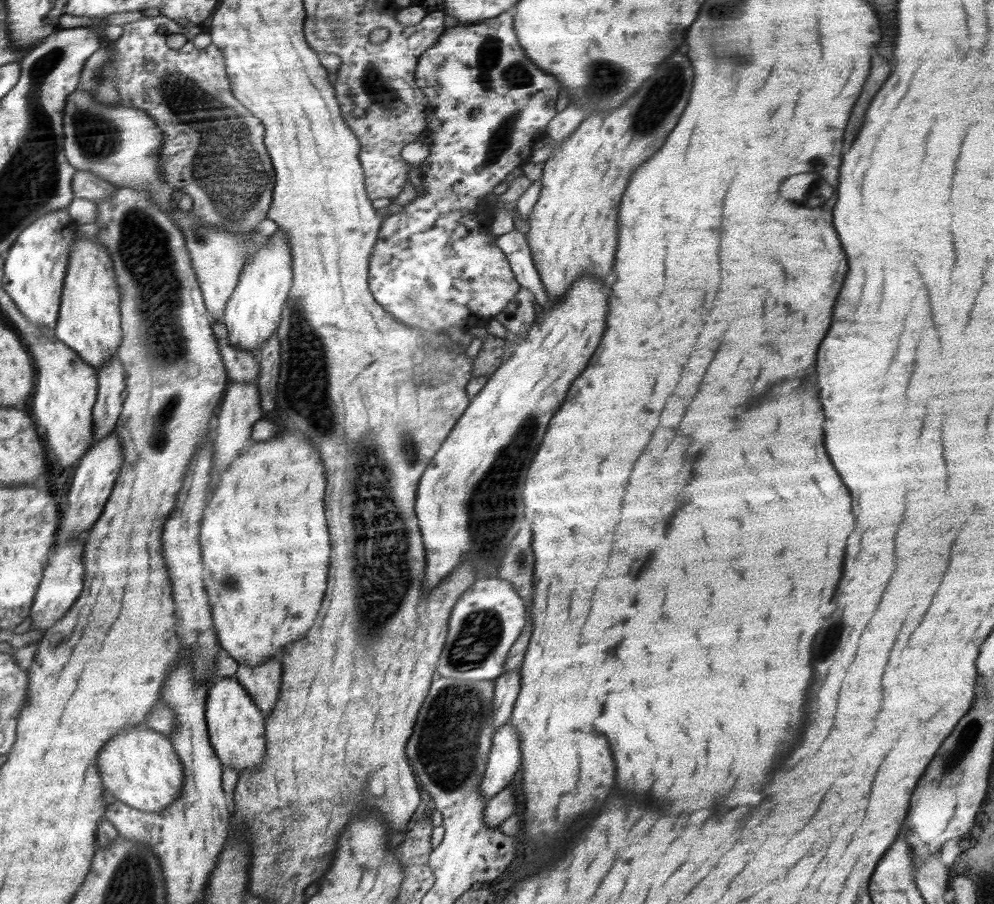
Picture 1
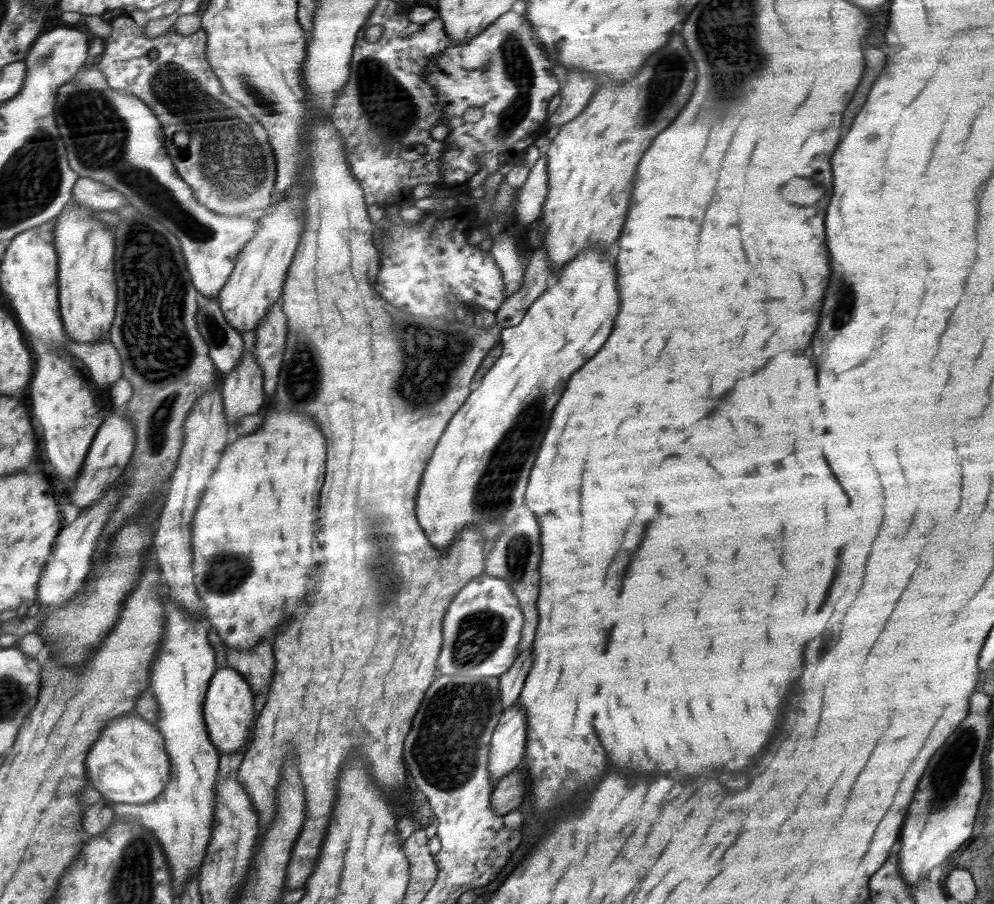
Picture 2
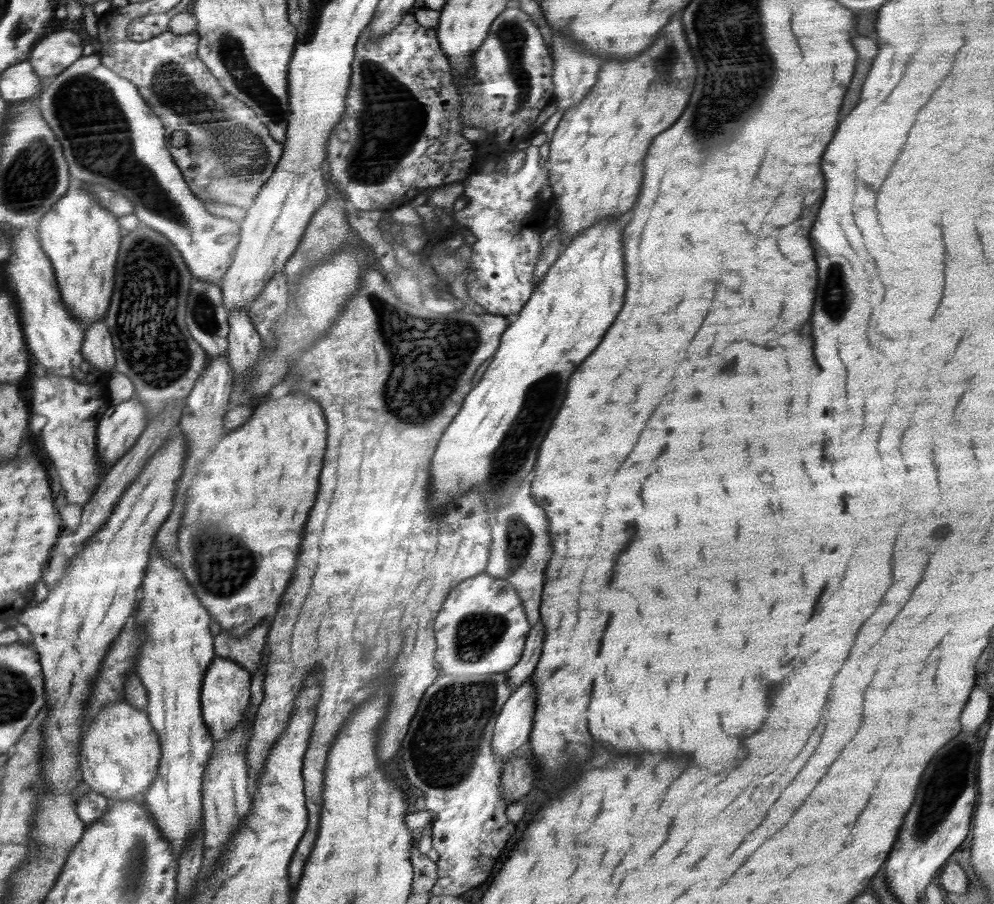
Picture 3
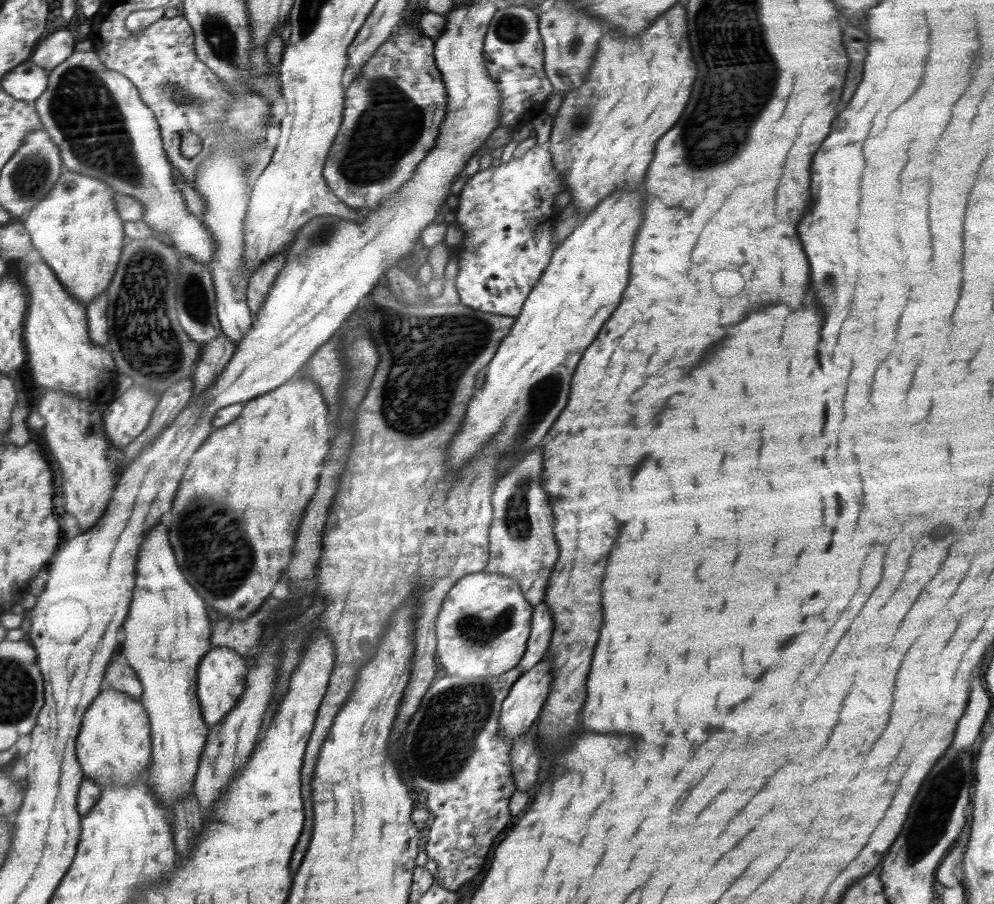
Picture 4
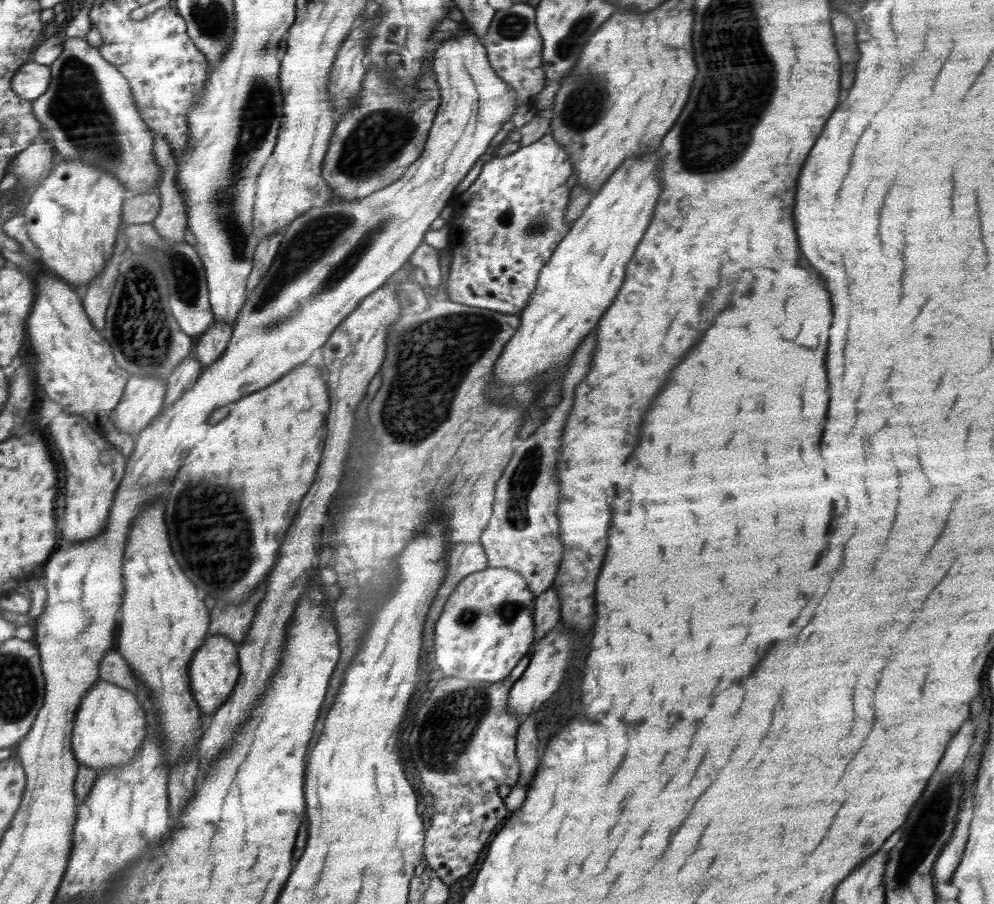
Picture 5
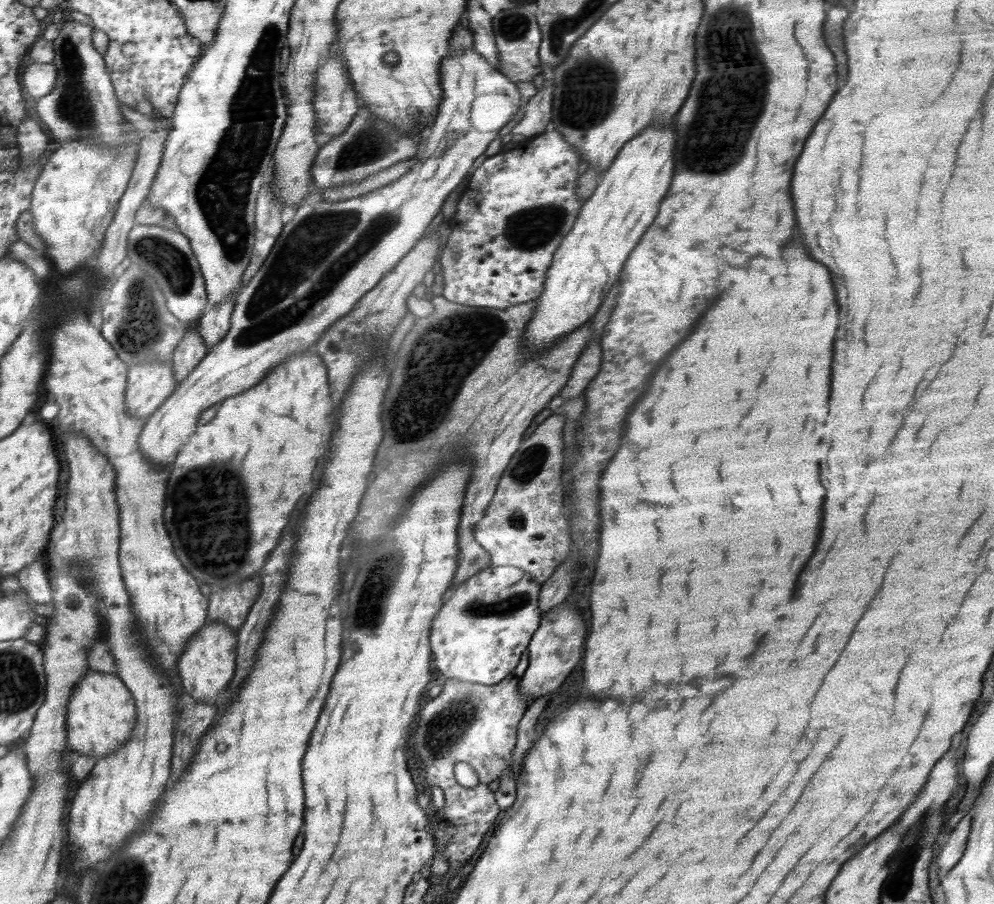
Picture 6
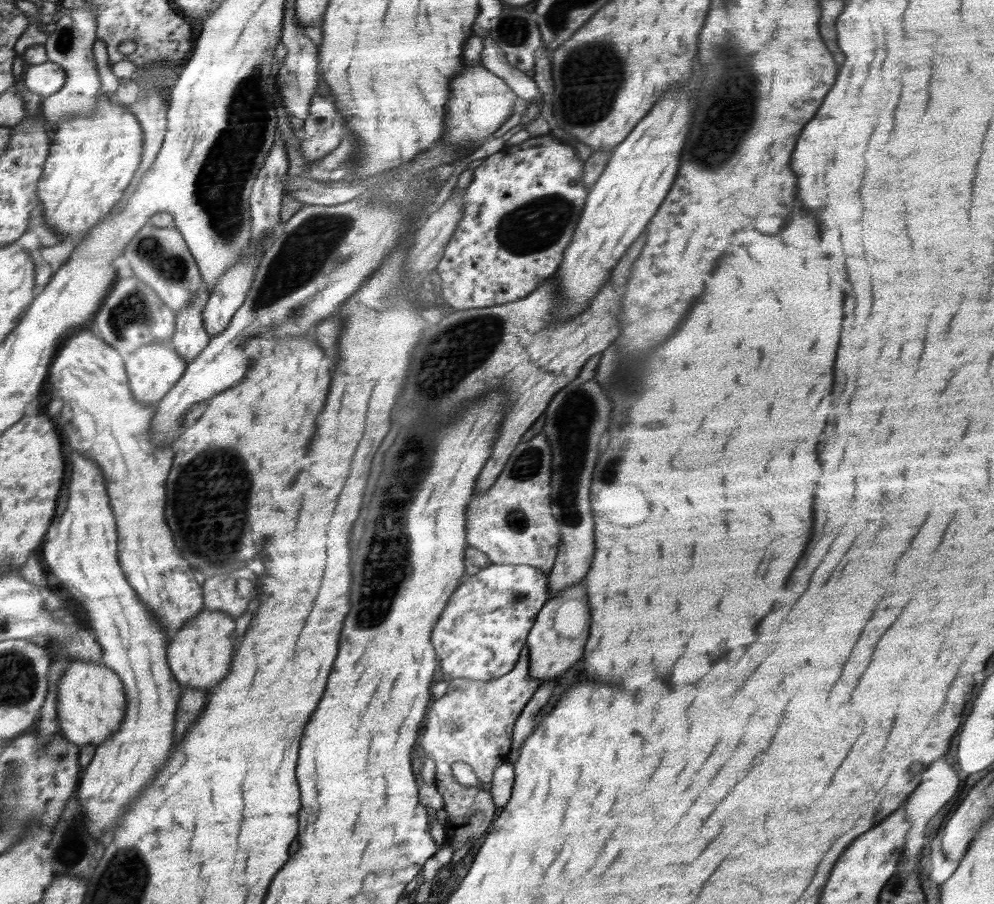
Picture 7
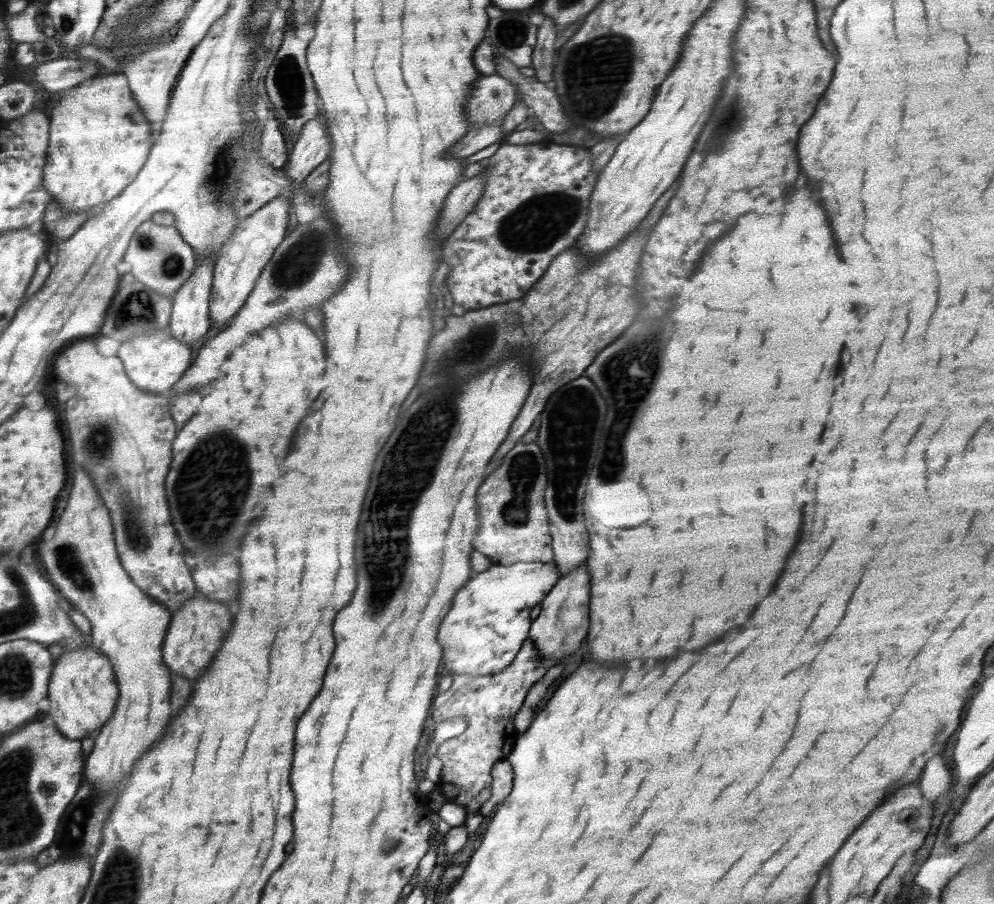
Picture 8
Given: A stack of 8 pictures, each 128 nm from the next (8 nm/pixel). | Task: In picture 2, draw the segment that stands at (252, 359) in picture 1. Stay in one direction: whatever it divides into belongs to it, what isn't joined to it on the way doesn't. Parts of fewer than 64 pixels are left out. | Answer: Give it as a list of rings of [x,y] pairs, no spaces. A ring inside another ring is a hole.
[[[217,297],[208,298],[206,305],[199,308],[199,311],[196,313],[195,321],[198,327],[198,332],[208,345],[209,355],[214,366],[217,370],[220,370],[220,372],[224,372],[228,375],[239,366],[239,360],[241,360],[245,349],[243,335],[237,330],[234,330],[224,318]]]

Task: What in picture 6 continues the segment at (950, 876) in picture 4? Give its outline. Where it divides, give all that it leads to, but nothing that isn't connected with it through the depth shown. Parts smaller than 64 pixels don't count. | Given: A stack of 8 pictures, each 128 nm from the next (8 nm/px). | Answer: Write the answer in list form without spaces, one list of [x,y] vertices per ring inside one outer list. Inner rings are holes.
[[[972,812],[968,816],[964,816],[956,828],[948,831],[950,834],[948,842],[940,850],[938,860],[936,860],[936,866],[940,868],[940,872],[946,873],[962,858],[970,829],[971,829],[971,817]]]

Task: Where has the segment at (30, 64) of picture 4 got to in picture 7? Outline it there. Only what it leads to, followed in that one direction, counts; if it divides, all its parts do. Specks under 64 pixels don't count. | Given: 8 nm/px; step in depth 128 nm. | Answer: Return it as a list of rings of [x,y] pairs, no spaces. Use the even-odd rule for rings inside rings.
[[[48,60],[39,65],[28,65],[26,80],[23,82],[30,92],[50,96],[50,94],[60,92],[67,81],[62,67],[58,66],[58,63]]]

